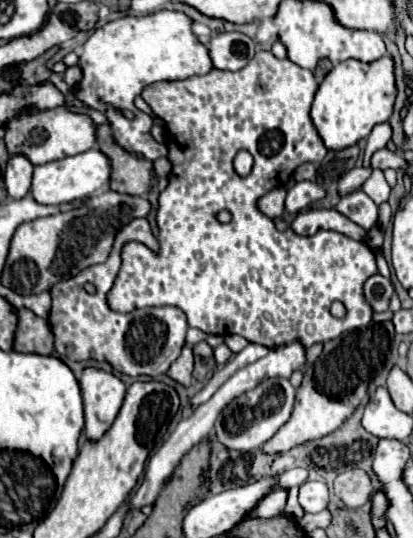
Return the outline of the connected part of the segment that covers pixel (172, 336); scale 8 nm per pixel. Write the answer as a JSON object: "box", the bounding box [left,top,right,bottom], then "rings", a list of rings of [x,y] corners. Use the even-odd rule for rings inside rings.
{"box":[48,218,188,378],"rings":[[[136,218],[136,220],[128,222],[124,228],[120,228],[120,232],[116,232],[116,240],[112,244],[112,252],[110,252],[108,260],[104,264],[96,264],[92,268],[86,268],[78,276],[62,280],[62,282],[52,286],[52,290],[50,290],[50,294],[52,294],[52,310],[50,310],[48,322],[50,322],[52,334],[54,334],[54,350],[58,350],[60,358],[70,358],[70,360],[78,360],[78,362],[90,360],[90,358],[96,358],[98,362],[106,360],[118,372],[124,372],[124,374],[130,374],[130,376],[152,376],[154,378],[158,374],[168,372],[170,364],[180,356],[180,350],[182,350],[182,346],[186,342],[188,324],[186,324],[184,312],[180,308],[176,308],[176,306],[140,308],[140,310],[134,310],[132,314],[120,314],[120,312],[112,312],[108,308],[106,294],[112,288],[112,280],[116,278],[116,274],[120,270],[120,250],[130,240],[138,240],[138,242],[146,244],[150,250],[158,252],[158,240],[152,234],[150,222],[146,218]],[[84,282],[92,282],[96,286],[96,292],[88,294],[84,290]]]}

